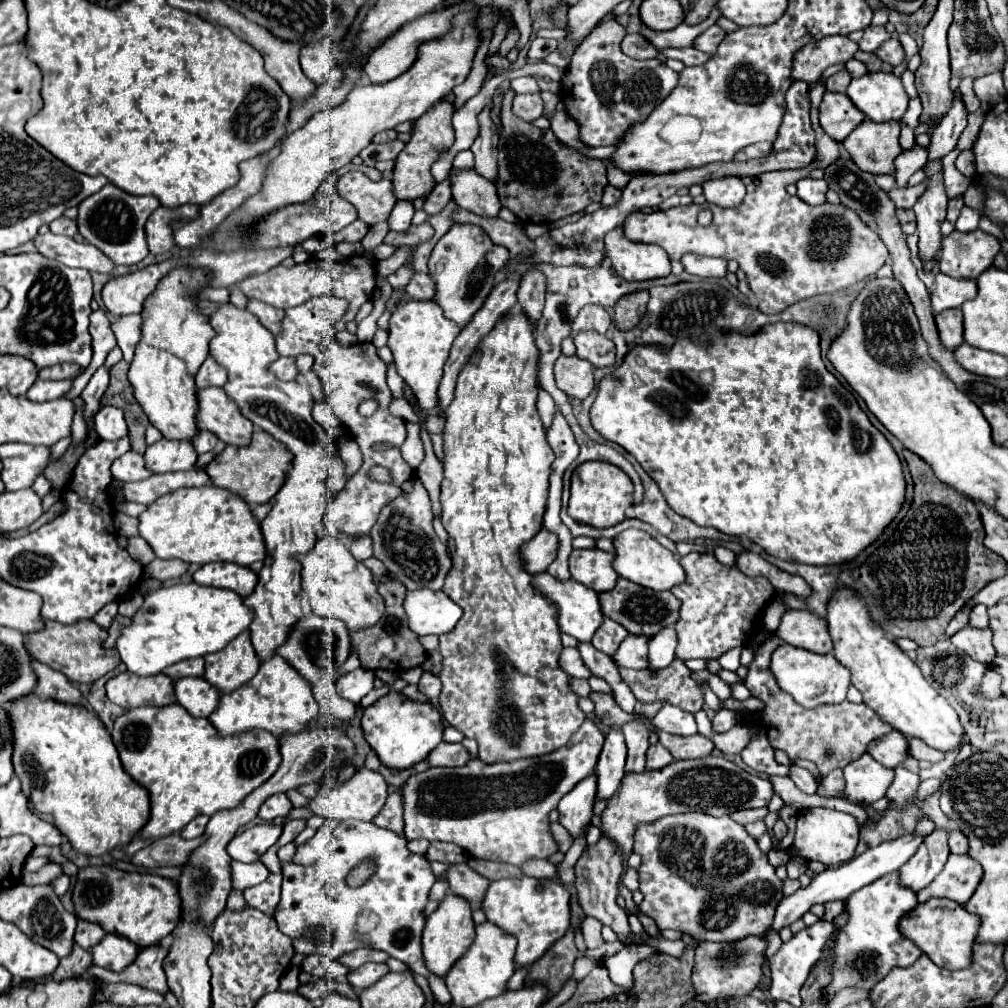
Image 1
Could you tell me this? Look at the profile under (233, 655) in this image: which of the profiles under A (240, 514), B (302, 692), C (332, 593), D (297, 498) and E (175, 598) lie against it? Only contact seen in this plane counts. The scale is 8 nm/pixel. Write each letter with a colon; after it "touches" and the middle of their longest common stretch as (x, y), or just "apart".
A: apart
B: touches (244, 683)
C: apart
D: touches (253, 645)
E: touches (227, 644)

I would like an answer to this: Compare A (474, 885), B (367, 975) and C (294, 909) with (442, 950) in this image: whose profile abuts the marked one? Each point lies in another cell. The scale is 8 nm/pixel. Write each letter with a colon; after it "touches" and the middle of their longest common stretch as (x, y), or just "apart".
A: touches (463, 898)
B: apart
C: touches (423, 956)

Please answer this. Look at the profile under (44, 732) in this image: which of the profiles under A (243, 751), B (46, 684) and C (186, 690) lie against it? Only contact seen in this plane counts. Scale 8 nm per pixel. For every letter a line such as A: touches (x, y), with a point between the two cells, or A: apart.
A: touches (133, 779)
B: touches (59, 701)
C: apart

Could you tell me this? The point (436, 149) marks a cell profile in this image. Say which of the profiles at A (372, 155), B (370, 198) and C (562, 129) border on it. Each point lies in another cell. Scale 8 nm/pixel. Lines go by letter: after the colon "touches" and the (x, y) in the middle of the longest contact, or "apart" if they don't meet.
A: touches (400, 151)
B: touches (392, 188)
C: apart

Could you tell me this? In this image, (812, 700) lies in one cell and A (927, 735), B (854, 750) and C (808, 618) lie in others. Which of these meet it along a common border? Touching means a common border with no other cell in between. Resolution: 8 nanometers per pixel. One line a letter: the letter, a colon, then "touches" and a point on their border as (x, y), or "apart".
A: touches (844, 666)
B: touches (788, 693)
C: touches (806, 649)

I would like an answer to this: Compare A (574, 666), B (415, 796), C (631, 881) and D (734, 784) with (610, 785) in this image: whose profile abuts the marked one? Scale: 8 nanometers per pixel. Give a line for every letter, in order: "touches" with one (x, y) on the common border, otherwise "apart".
A: apart
B: touches (599, 756)
C: apart
D: touches (619, 787)

